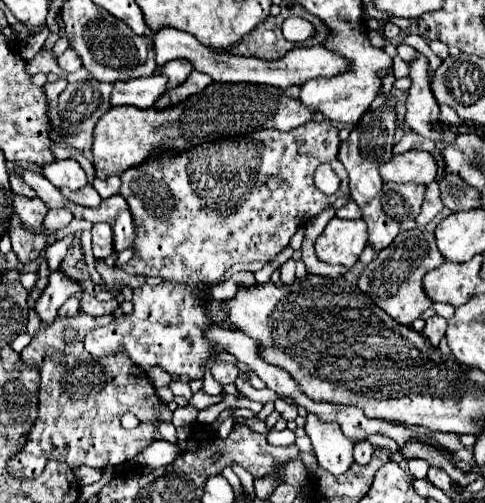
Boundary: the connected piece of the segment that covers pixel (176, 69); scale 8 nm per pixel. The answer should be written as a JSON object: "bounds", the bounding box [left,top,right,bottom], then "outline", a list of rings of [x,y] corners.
{"bounds":[160,59,192,87],"outline":[[[182,59],[160,67],[160,73],[168,77],[168,87],[178,87],[182,81],[186,81],[190,71],[192,71],[192,65],[188,61],[182,61]]]}

